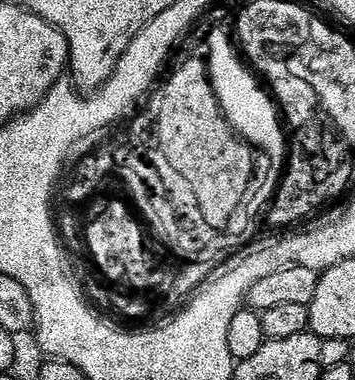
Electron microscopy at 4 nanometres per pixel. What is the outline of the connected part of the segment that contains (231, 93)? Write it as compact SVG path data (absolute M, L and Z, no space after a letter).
M221 23L212 24L208 28L210 31L207 35L209 78L219 99L222 113L241 139L256 150L262 149L269 159L268 168L275 175L280 174L287 161L287 137L276 102L266 91L258 76L246 65L232 36L229 37L223 26Z

